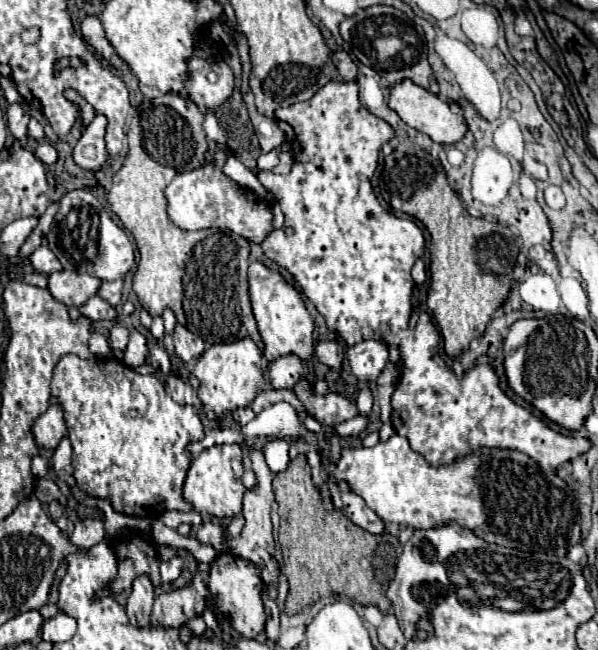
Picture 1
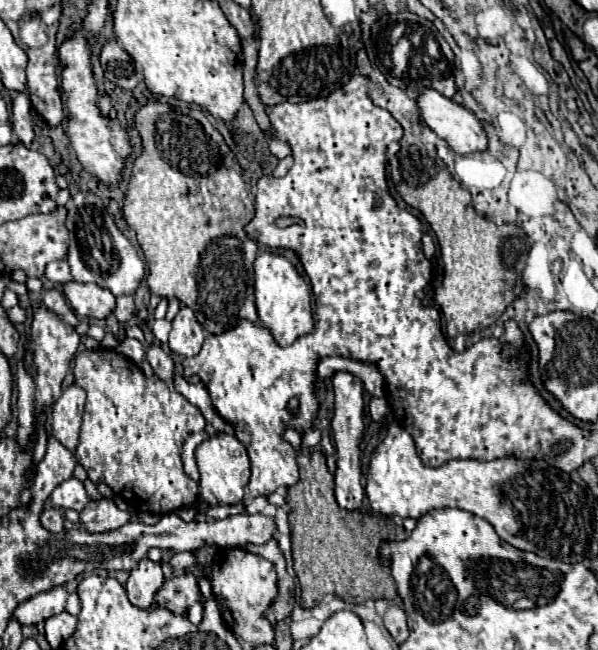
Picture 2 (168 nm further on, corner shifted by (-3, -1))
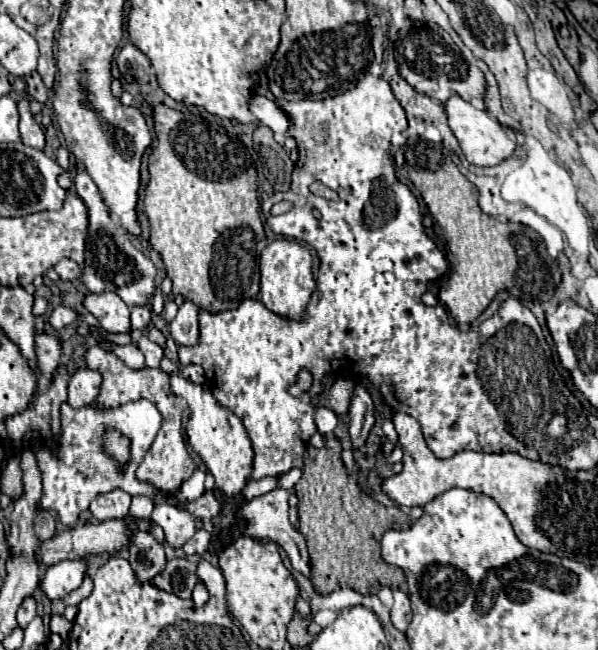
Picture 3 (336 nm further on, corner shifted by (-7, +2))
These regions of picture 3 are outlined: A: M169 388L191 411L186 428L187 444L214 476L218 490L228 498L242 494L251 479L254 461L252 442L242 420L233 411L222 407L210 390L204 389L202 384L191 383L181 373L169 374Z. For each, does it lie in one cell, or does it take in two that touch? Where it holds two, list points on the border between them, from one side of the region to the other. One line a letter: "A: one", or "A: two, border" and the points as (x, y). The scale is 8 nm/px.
A: one

